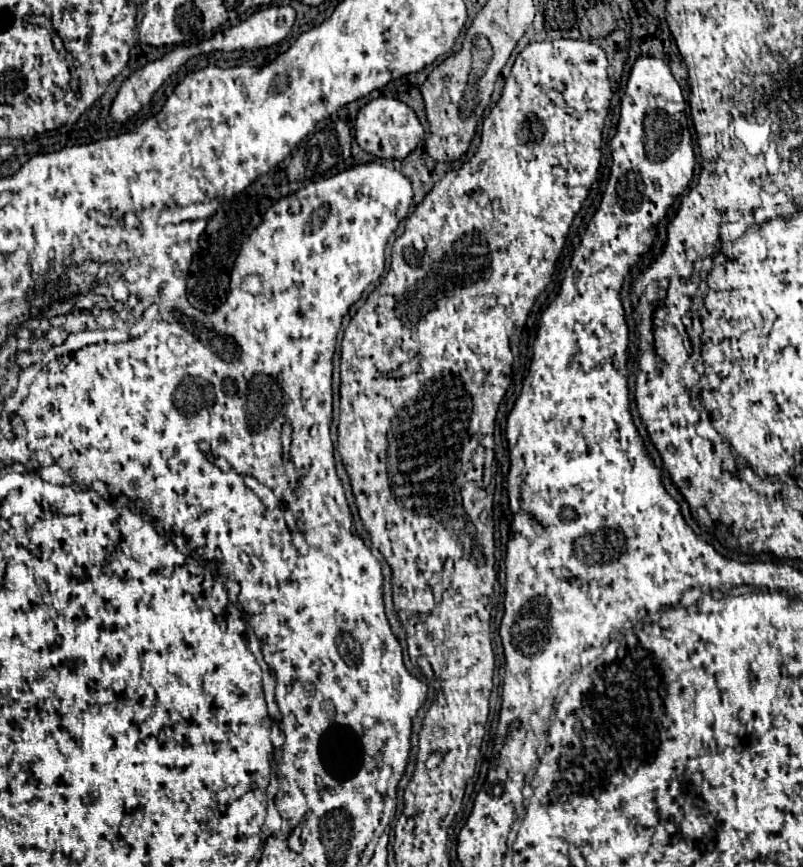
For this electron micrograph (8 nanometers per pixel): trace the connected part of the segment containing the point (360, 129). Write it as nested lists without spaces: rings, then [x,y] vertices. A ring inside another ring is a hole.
[[[378,97],[366,103],[356,119],[356,141],[358,145],[376,157],[382,159],[404,159],[424,137],[422,123],[416,113],[394,97]]]

